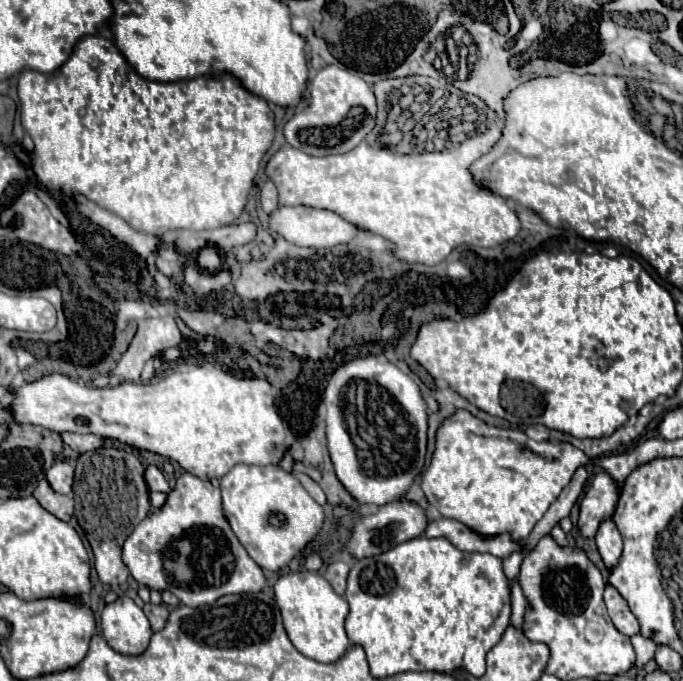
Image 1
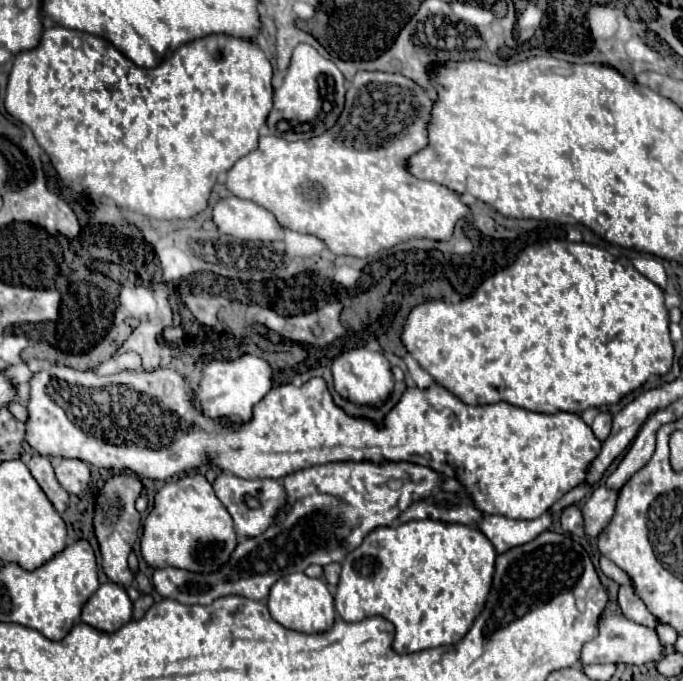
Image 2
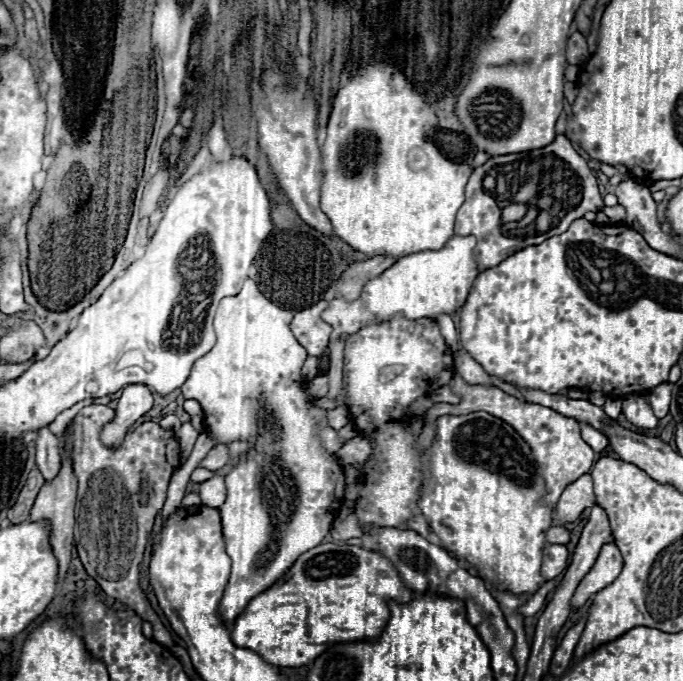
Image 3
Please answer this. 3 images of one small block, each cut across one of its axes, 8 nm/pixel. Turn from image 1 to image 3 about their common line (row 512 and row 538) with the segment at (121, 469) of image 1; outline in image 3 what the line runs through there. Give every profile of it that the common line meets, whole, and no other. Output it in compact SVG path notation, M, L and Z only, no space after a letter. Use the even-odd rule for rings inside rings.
M102 404L86 406L72 418L72 444L80 446L80 450L72 456L74 474L78 478L78 512L74 526L76 548L86 572L100 584L100 588L110 598L116 598L122 604L130 606L142 620L152 622L156 628L156 642L164 646L174 646L170 632L164 628L158 614L150 608L150 602L140 590L138 564L142 562L148 536L154 526L154 518L164 506L168 482L174 470L178 470L182 464L180 444L174 436L174 430L162 430L156 422L144 422L134 432L126 432L124 442L118 448L106 448L100 440L100 432L110 420L114 420L114 410ZM142 478L148 478L152 488L148 508L138 504L138 488Z

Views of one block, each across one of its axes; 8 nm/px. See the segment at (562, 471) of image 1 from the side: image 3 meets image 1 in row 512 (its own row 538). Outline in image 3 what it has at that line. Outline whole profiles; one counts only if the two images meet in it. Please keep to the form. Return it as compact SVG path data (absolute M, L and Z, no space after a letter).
M472 412L460 416L440 416L434 426L436 434L430 448L430 476L422 486L418 500L420 512L440 536L442 546L458 560L466 560L478 568L478 576L492 586L510 590L514 594L536 592L544 578L540 574L542 548L548 544L544 530L552 526L554 512L538 504L544 494L544 482L538 474L536 460L530 446L518 436L518 432L504 420L488 412Z

